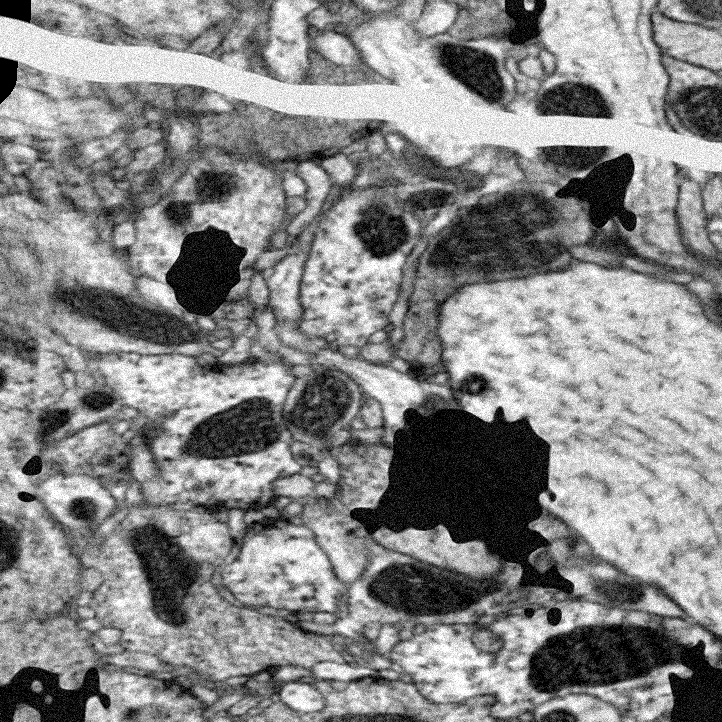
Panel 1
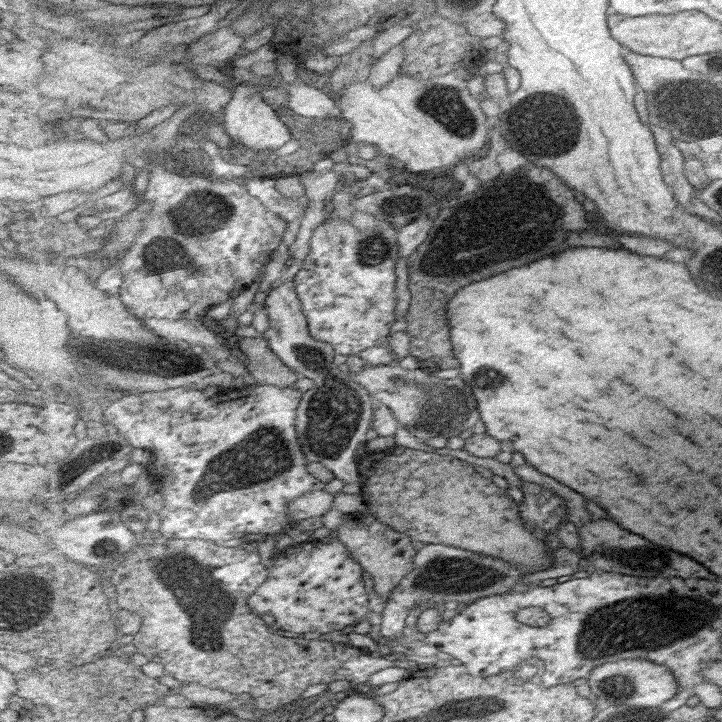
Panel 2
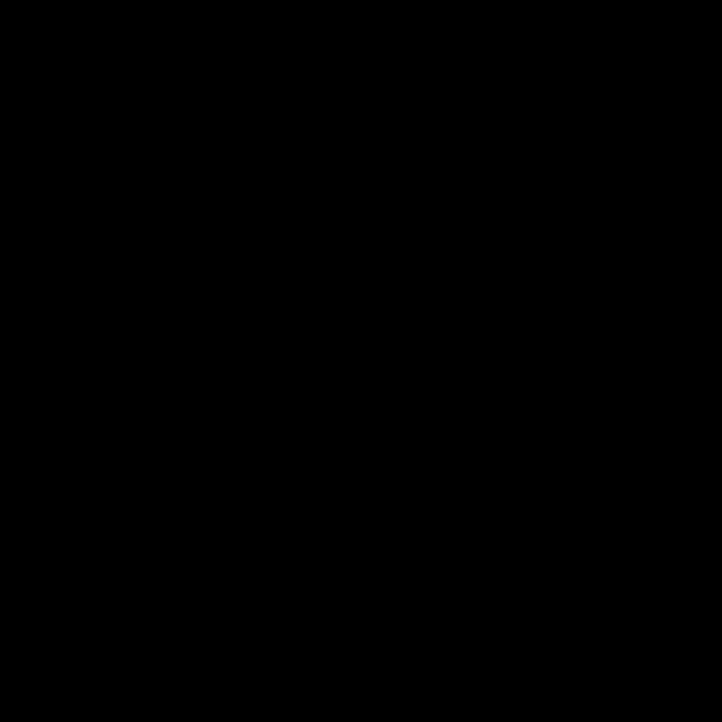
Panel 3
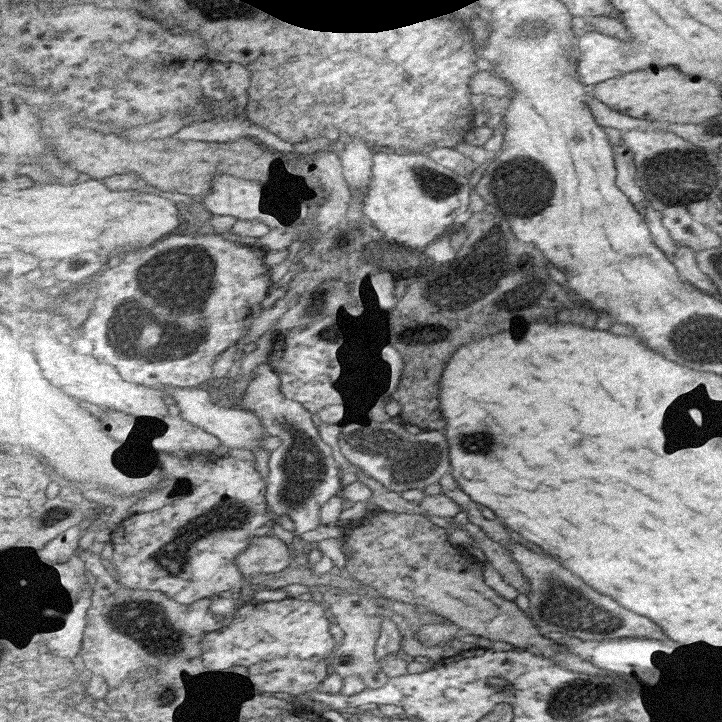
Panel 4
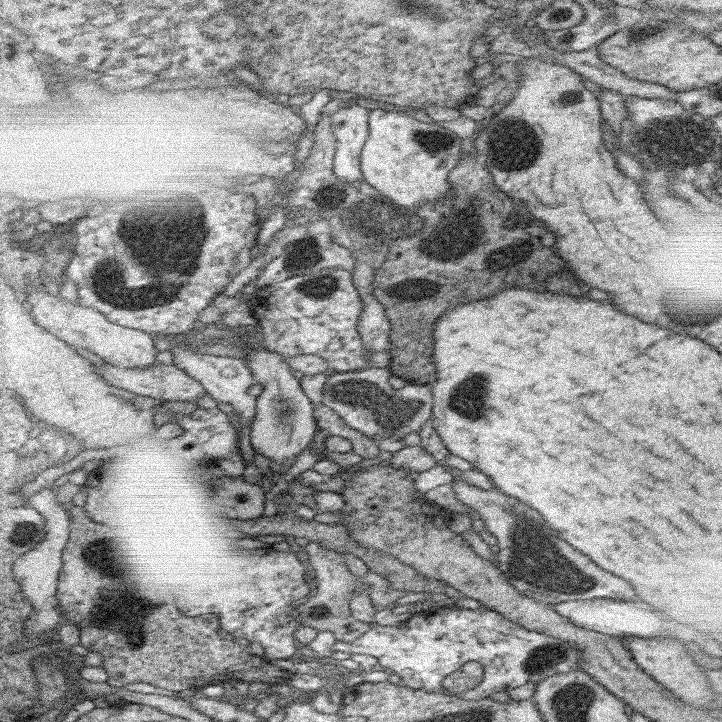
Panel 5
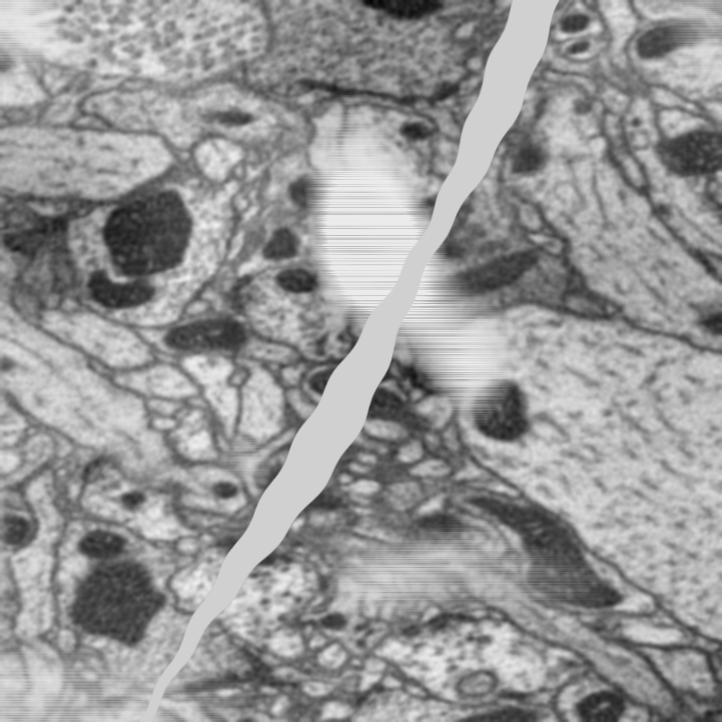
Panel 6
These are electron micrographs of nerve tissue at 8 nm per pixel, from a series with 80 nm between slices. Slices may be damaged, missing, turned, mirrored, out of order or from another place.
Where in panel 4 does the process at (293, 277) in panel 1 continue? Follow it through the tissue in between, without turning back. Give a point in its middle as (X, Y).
(304, 475)

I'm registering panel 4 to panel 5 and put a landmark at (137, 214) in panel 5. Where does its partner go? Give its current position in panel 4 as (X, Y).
(148, 271)

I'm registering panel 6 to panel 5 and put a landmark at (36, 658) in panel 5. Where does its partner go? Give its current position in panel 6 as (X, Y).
(32, 656)

